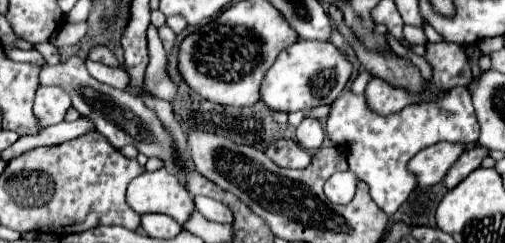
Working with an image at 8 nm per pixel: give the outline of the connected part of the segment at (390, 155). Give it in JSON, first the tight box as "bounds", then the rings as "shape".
{"bounds":[326,87,480,215],"shape":[[[466,87],[450,89],[438,103],[410,105],[394,117],[382,117],[372,111],[364,93],[356,95],[352,91],[342,91],[332,103],[326,121],[326,137],[334,145],[346,145],[350,171],[368,185],[370,197],[386,215],[392,215],[416,189],[418,181],[416,175],[408,171],[408,161],[418,151],[440,141],[476,141],[478,135],[480,127]]]}

